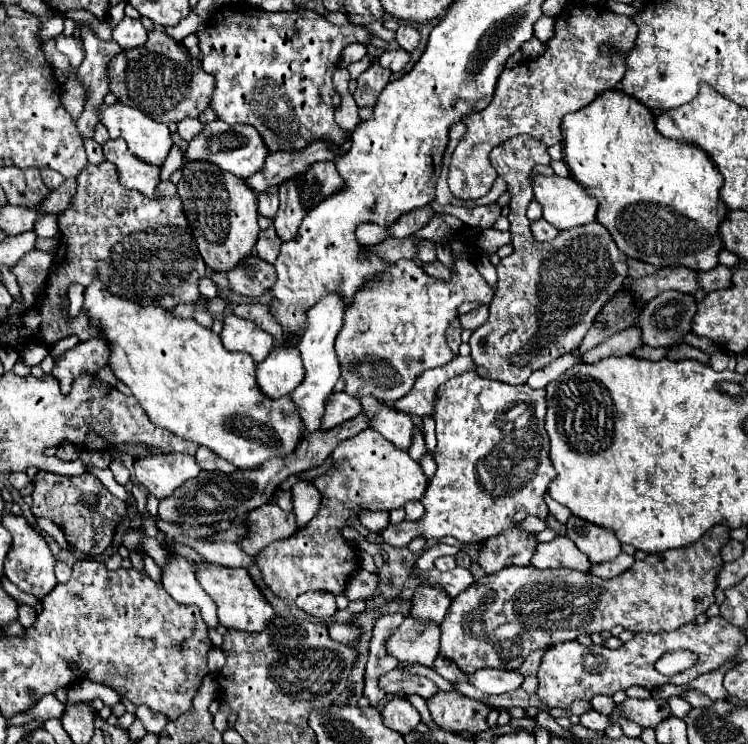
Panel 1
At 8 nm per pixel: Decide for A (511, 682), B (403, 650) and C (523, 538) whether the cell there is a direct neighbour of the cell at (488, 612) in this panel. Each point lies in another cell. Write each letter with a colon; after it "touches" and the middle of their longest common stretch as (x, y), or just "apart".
A: touches (493, 668)
B: touches (438, 639)
C: touches (506, 567)

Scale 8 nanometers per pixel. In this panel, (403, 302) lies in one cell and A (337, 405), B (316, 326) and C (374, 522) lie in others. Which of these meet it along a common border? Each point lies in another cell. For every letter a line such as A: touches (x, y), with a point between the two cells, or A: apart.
A: touches (350, 395)
B: touches (334, 347)
C: apart

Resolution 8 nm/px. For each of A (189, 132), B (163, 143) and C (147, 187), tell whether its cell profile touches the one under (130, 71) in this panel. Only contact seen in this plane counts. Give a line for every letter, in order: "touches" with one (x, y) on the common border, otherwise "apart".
A: touches (187, 118)
B: touches (143, 112)
C: apart

